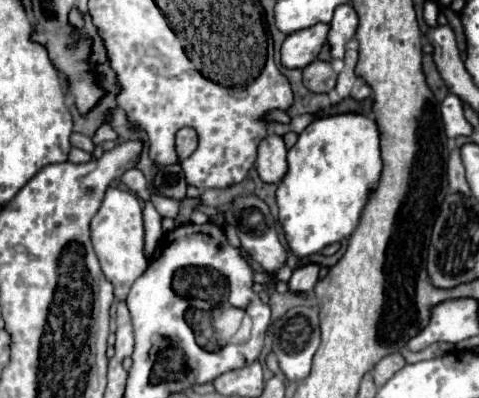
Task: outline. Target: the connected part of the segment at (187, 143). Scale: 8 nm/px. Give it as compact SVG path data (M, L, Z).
M183 127L175 137L175 151L179 163L187 159L195 151L195 147L197 147L197 133L191 127Z

